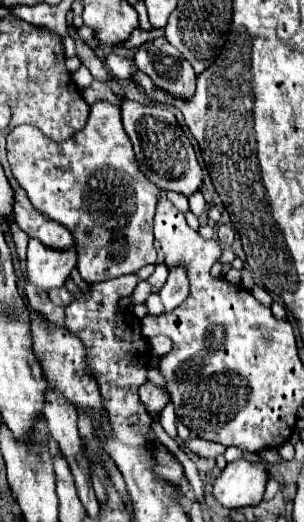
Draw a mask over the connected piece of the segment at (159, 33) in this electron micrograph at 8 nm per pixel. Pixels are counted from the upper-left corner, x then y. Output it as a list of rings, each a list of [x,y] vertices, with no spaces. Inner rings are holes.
[[[137,28],[131,33],[129,39],[125,43],[120,43],[115,45],[118,48],[133,48],[142,45],[147,41],[151,41],[155,38],[164,36],[164,28],[152,29],[149,32],[142,31],[142,29]]]

